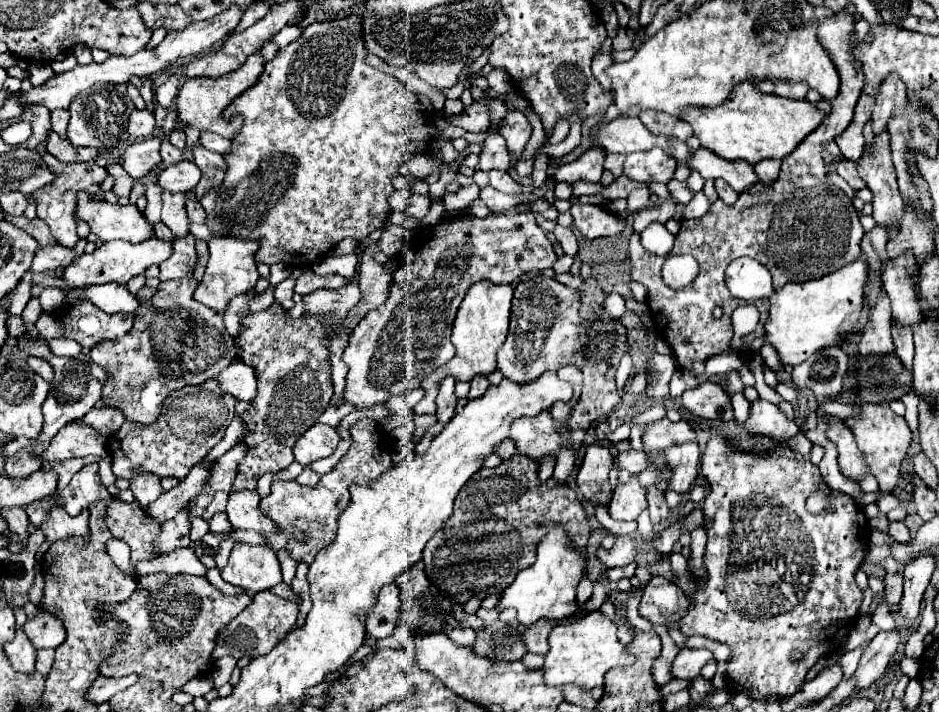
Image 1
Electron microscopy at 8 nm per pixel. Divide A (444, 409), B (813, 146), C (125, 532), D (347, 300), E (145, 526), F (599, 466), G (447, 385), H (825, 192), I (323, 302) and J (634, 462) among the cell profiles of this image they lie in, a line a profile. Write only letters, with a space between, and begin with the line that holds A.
A G
B H
C E
D I
F
J

